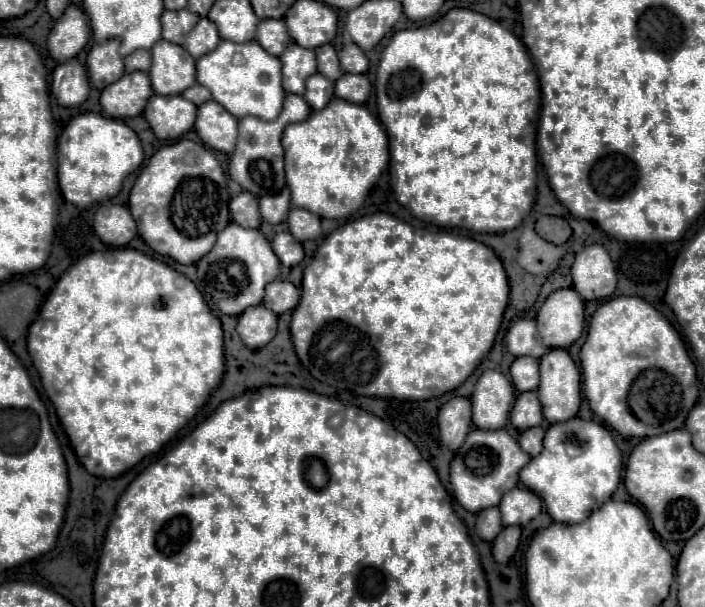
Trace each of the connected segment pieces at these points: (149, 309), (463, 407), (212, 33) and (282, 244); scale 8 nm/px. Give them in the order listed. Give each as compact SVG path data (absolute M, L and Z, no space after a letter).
M129 247L89 252L79 258L74 265L71 265L61 275L61 279L57 281L53 291L49 293L37 320L29 327L27 346L29 355L33 359L33 365L41 375L43 389L45 389L47 397L51 399L51 403L55 405L57 415L71 439L71 445L73 445L79 461L83 463L83 467L89 473L93 473L97 477L117 477L117 475L125 473L127 469L131 469L133 465L137 465L143 457L157 453L157 441L169 443L169 439L197 415L197 409L203 407L207 397L217 389L217 385L223 377L223 371L225 371L221 323L211 313L209 305L205 303L205 299L199 293L199 289L195 287L195 283L191 279L187 279L185 275L177 273L175 269L171 269L169 265L165 265L141 251L129 249Z
M453 397L449 399L437 415L437 425L439 425L439 433L441 433L441 443L451 449L457 451L469 429L471 429L471 403L465 397Z
M199 19L199 23L189 31L189 37L185 37L185 49L195 59L199 59L205 53L211 53L219 41L221 37L217 33L217 27L209 19Z
M277 233L273 237L273 251L277 253L277 257L281 259L281 263L285 267L295 267L303 261L305 253L303 253L303 245L291 235L291 233Z

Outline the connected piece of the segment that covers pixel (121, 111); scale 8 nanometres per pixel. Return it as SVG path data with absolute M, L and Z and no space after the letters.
M143 71L125 73L121 81L105 87L101 93L101 107L107 117L127 119L135 117L145 109L145 103L153 95L149 75Z

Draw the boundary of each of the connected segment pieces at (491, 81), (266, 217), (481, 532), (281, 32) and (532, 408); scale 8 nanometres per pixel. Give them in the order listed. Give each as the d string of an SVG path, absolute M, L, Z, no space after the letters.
M451 9L447 15L437 19L427 27L417 29L403 29L393 33L387 47L381 53L377 81L377 107L379 119L387 129L389 142L389 174L390 184L397 197L397 201L407 207L417 219L429 221L441 227L465 227L477 233L505 233L515 229L525 215L529 215L535 203L536 193L536 134L541 107L541 89L535 65L521 40L515 37L509 29L505 29L499 21L489 19L473 9Z
M287 187L281 193L277 193L277 195L269 195L269 197L261 197L259 199L261 217L263 217L263 221L267 221L271 225L277 225L277 223L281 223L287 217L289 205L291 205L291 197L289 197L289 189Z
M493 507L493 509L485 509L481 513L477 513L477 523L475 523L475 531L481 539L485 541L493 541L499 531L503 529L501 525L501 515L499 515L499 509Z
M269 19L269 21L261 21L257 27L257 37L255 41L269 53L279 57L283 53L283 49L289 45L289 33L285 29L285 21L277 21L277 19Z
M535 391L519 393L519 397L513 405L513 411L511 411L511 423L521 431L543 423L541 403L539 403L539 397Z

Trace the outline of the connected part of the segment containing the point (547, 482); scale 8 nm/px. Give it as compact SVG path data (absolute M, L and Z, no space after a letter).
M573 417L573 421L557 423L547 429L541 455L533 457L529 465L521 469L519 479L545 501L553 521L581 523L591 515L593 509L611 499L621 481L621 471L623 457L613 441L611 431L597 421Z

